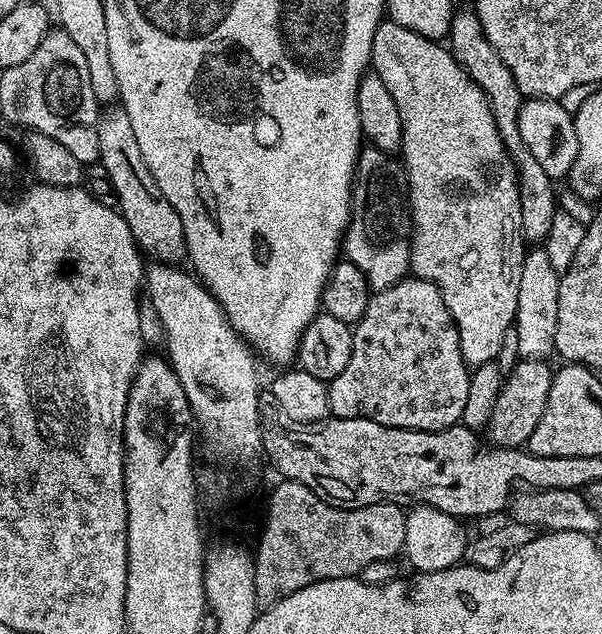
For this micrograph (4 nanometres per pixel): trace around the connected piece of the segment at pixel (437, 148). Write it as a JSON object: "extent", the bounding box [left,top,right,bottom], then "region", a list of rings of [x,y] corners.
{"extent":[369,21,527,368],"region":[[[382,21],[375,29],[375,41],[371,41],[371,57],[369,58],[372,74],[379,77],[387,85],[388,92],[395,99],[395,105],[401,111],[403,141],[400,154],[405,164],[405,175],[409,179],[409,213],[411,216],[411,257],[409,266],[412,274],[419,279],[426,279],[435,284],[439,293],[443,293],[443,301],[457,322],[459,345],[470,368],[478,367],[484,363],[496,360],[499,349],[503,345],[503,337],[507,337],[507,329],[514,326],[519,305],[519,277],[523,273],[523,261],[527,250],[526,240],[521,233],[521,210],[519,209],[519,189],[517,188],[517,169],[513,159],[505,150],[503,141],[499,137],[499,129],[495,125],[495,117],[489,108],[487,97],[475,85],[475,81],[468,75],[461,62],[453,55],[448,46],[440,42],[424,39],[419,33],[407,29],[403,25],[392,21]]]}

